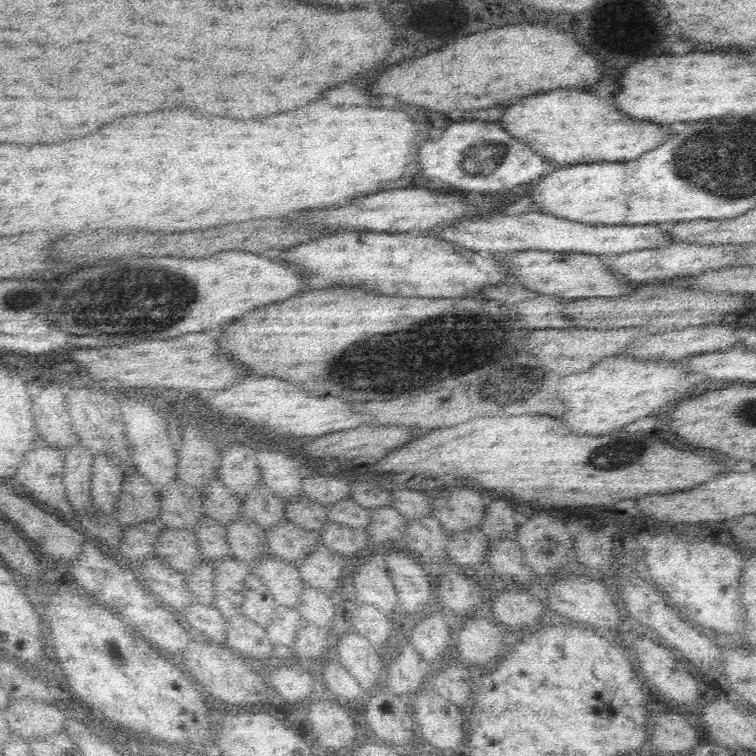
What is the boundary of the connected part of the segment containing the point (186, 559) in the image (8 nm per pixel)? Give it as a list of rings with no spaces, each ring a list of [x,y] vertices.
[[[165,527],[158,535],[155,554],[182,574],[187,574],[202,560],[193,531],[182,527]]]

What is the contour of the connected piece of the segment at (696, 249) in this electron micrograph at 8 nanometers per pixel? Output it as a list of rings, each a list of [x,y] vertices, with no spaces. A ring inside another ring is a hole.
[[[686,242],[671,243],[654,249],[618,255],[602,255],[602,263],[613,272],[620,274],[634,284],[656,284],[672,282],[675,279],[696,277],[706,271],[718,271],[732,267],[738,262],[738,253],[744,246],[722,244],[720,246],[703,246]]]

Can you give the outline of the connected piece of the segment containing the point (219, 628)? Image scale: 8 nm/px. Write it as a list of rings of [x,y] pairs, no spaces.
[[[194,600],[184,616],[192,624],[192,628],[200,630],[208,638],[212,638],[212,640],[224,640],[224,616],[214,606],[200,604],[200,602]]]

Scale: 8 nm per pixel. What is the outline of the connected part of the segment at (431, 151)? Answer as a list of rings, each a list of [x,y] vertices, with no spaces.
[[[456,122],[448,126],[440,140],[428,140],[420,146],[418,158],[422,168],[420,176],[436,184],[430,190],[442,192],[479,192],[488,195],[534,182],[550,170],[548,160],[542,154],[510,138],[502,126],[486,122]]]

